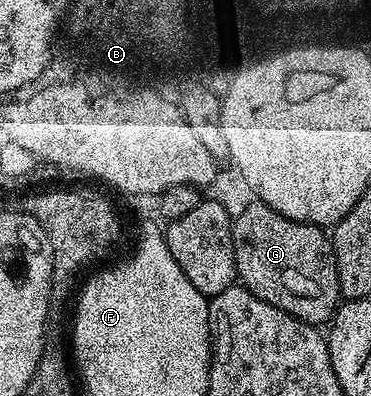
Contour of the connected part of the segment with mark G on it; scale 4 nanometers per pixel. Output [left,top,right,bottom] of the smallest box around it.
[232,201,340,325]

